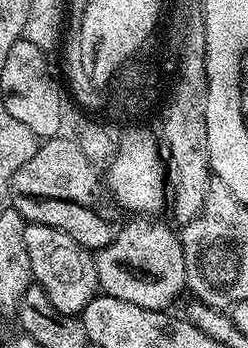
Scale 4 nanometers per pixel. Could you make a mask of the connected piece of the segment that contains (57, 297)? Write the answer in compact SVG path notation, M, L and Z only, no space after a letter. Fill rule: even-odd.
M26 223L23 239L36 284L47 290L55 308L68 316L77 316L98 295L97 261L90 249L83 247L71 234L55 230L55 226Z

